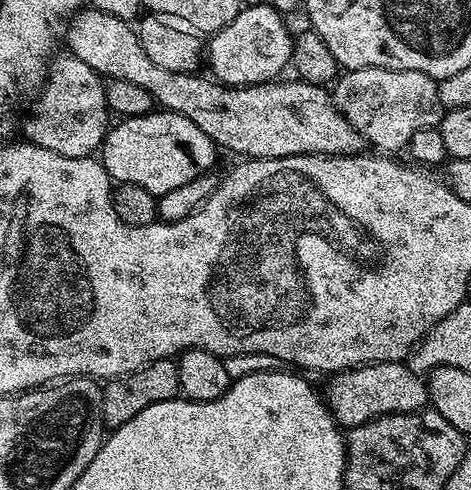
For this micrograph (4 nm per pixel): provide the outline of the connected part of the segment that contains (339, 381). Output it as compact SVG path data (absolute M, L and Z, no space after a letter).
M406 362L361 364L359 368L333 373L327 380L324 403L330 407L334 421L346 430L393 412L420 412L428 404L426 380Z

